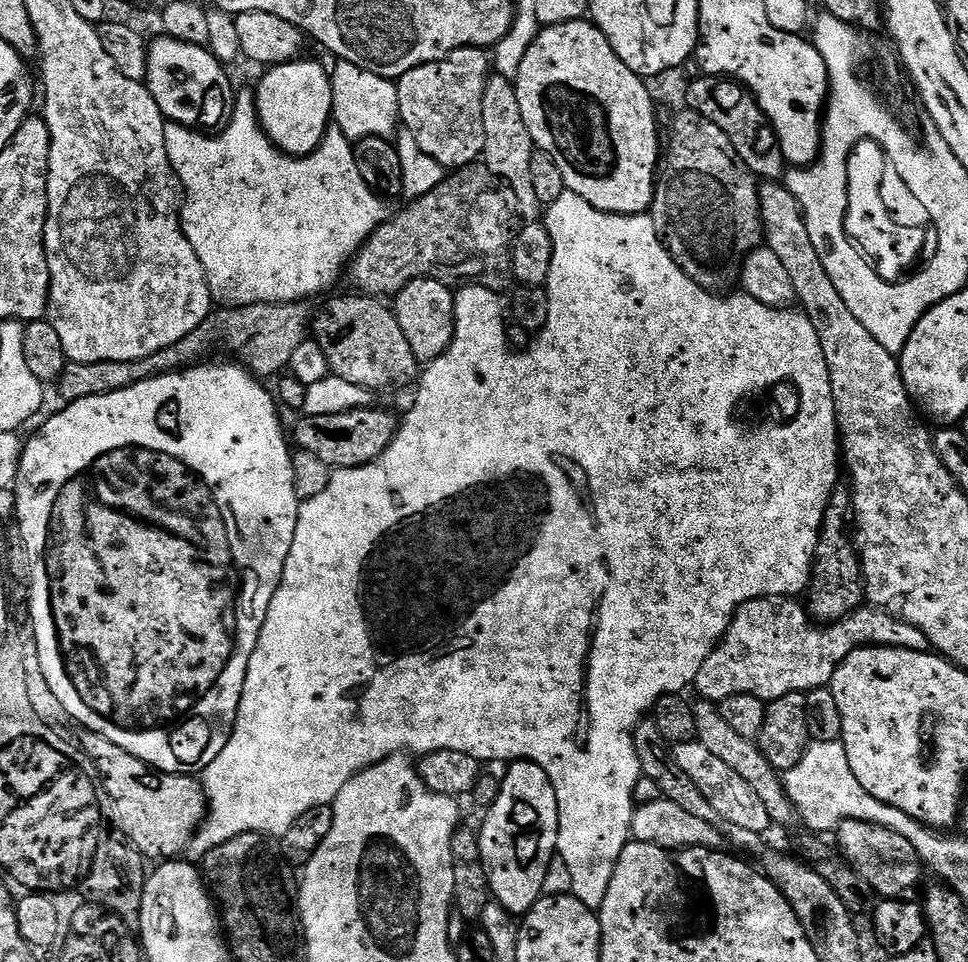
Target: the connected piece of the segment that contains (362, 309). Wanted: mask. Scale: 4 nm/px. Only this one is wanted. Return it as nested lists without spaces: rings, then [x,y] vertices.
[[[367,294],[355,295],[336,296],[325,302],[324,309],[317,316],[315,313],[311,317],[310,336],[318,346],[322,346],[329,373],[354,386],[369,390],[400,388],[408,383],[411,385],[418,376],[418,361],[414,358],[414,350],[410,350],[410,342],[406,342],[406,334],[402,334],[402,326],[398,326],[395,311],[389,305],[387,308],[383,299]]]

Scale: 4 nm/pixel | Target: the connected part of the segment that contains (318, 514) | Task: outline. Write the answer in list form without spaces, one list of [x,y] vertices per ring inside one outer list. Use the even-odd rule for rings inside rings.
[[[566,190],[566,191],[564,191],[564,193],[563,193],[563,194],[562,194],[562,198],[558,198],[558,202],[554,202],[554,203],[553,203],[553,204],[549,204],[549,205],[547,205],[547,208],[546,208],[546,223],[547,223],[547,226],[548,226],[548,233],[549,233],[549,234],[550,234],[550,238],[551,238],[551,239],[552,239],[552,246],[553,246],[553,248],[554,248],[554,256],[553,256],[553,258],[552,258],[552,261],[551,261],[551,262],[550,262],[550,274],[549,274],[549,275],[548,275],[548,282],[547,282],[547,285],[546,285],[546,287],[547,287],[547,290],[548,290],[548,301],[549,301],[549,302],[550,302],[550,314],[549,314],[549,315],[548,315],[548,317],[547,317],[547,318],[546,318],[546,326],[545,326],[545,327],[544,327],[544,329],[542,329],[542,331],[540,331],[540,333],[538,333],[538,335],[537,335],[537,336],[536,336],[536,337],[535,337],[535,339],[533,339],[533,340],[536,340],[536,341],[534,341],[534,342],[533,342],[533,344],[532,344],[532,345],[530,345],[530,346],[529,346],[529,348],[528,348],[528,349],[526,349],[526,350],[525,350],[525,352],[508,352],[508,353],[506,353],[506,354],[505,354],[505,356],[492,356],[492,343],[494,343],[494,342],[495,342],[495,340],[496,340],[496,332],[495,332],[495,330],[494,330],[494,329],[492,329],[492,292],[491,292],[491,290],[490,290],[490,289],[488,289],[488,288],[483,288],[483,286],[482,286],[482,285],[480,285],[480,282],[468,282],[468,283],[465,283],[465,284],[464,284],[464,285],[463,285],[463,287],[461,287],[461,288],[464,288],[464,289],[462,289],[462,290],[461,290],[461,292],[459,292],[459,291],[457,291],[457,292],[456,292],[456,293],[455,293],[455,298],[456,298],[456,301],[455,301],[455,302],[454,302],[454,336],[453,336],[453,338],[452,338],[452,341],[451,341],[451,342],[450,342],[450,346],[449,346],[449,347],[448,347],[448,349],[447,349],[447,350],[446,350],[446,354],[442,354],[442,355],[441,355],[441,356],[440,356],[440,357],[439,357],[439,358],[437,358],[437,359],[436,359],[436,360],[435,360],[435,361],[434,361],[434,363],[432,363],[432,364],[429,364],[429,365],[427,365],[427,367],[425,367],[425,368],[424,368],[424,369],[423,369],[423,371],[421,371],[421,372],[420,372],[420,373],[419,373],[419,376],[418,376],[418,383],[417,383],[417,384],[416,384],[416,385],[415,385],[415,388],[416,388],[416,387],[417,387],[417,388],[416,388],[416,401],[414,401],[414,402],[413,402],[413,404],[412,404],[412,409],[410,409],[410,410],[409,410],[409,412],[408,412],[408,413],[406,413],[406,414],[405,414],[405,416],[402,416],[402,419],[401,419],[401,420],[400,420],[400,421],[399,421],[399,424],[398,424],[398,427],[397,427],[397,429],[396,429],[396,437],[395,437],[395,438],[393,438],[393,439],[392,439],[392,441],[391,441],[391,442],[390,442],[390,446],[389,446],[389,447],[388,447],[388,449],[386,449],[386,451],[384,451],[384,452],[383,452],[383,453],[382,453],[382,454],[381,454],[381,456],[380,456],[380,457],[379,457],[379,458],[378,458],[378,459],[377,459],[377,460],[375,460],[375,461],[374,461],[374,462],[370,462],[370,463],[369,463],[369,464],[367,464],[367,465],[366,465],[366,466],[358,466],[358,467],[357,467],[357,468],[338,468],[338,469],[335,469],[335,471],[333,471],[333,474],[332,474],[332,477],[331,477],[331,478],[330,478],[330,484],[329,484],[329,485],[328,485],[328,486],[326,486],[326,490],[322,490],[322,494],[318,494],[318,498],[310,498],[310,499],[309,499],[309,500],[305,500],[305,501],[303,501],[303,503],[301,503],[301,506],[300,506],[300,513],[299,513],[299,514],[298,514],[298,526],[294,526],[294,546],[290,546],[290,554],[289,554],[289,555],[288,555],[288,557],[287,557],[287,558],[286,558],[286,566],[285,566],[285,567],[284,567],[284,573],[283,573],[283,574],[282,574],[282,578],[281,578],[281,579],[280,579],[280,585],[279,585],[279,586],[278,586],[278,590],[277,590],[277,591],[276,591],[276,593],[275,593],[275,594],[274,594],[274,598],[273,598],[273,599],[272,599],[272,601],[271,601],[271,602],[270,602],[270,606],[269,606],[269,607],[268,607],[268,613],[267,613],[267,614],[266,614],[266,618],[265,618],[265,619],[264,619],[264,625],[263,625],[263,626],[262,626],[262,630],[261,630],[261,631],[260,631],[260,637],[259,637],[259,638],[258,638],[258,642],[257,642],[257,643],[256,643],[256,649],[254,649],[254,650],[253,650],[253,651],[252,651],[252,657],[251,657],[251,658],[250,658],[250,666],[249,666],[249,667],[248,667],[248,669],[247,669],[247,670],[246,670],[246,682],[245,682],[245,683],[244,683],[244,689],[243,689],[243,690],[242,690],[242,698],[241,698],[241,699],[240,699],[240,709],[239,709],[239,710],[238,710],[238,714],[237,714],[237,715],[236,715],[236,725],[235,725],[235,726],[234,726],[234,730],[233,730],[233,731],[232,731],[232,733],[231,733],[231,734],[230,734],[230,738],[229,738],[229,739],[228,739],[228,741],[227,741],[227,742],[226,742],[226,746],[225,746],[225,747],[224,747],[224,749],[223,749],[223,750],[222,750],[222,754],[218,754],[218,758],[214,758],[214,762],[210,762],[210,766],[209,766],[209,767],[208,767],[208,768],[206,768],[206,769],[204,769],[204,771],[203,771],[203,773],[202,773],[202,783],[203,783],[203,785],[204,785],[204,797],[206,797],[206,799],[208,799],[208,814],[207,814],[207,816],[205,816],[205,818],[204,818],[204,823],[203,823],[203,824],[201,824],[201,826],[200,826],[200,828],[199,828],[199,829],[198,829],[198,830],[197,830],[197,831],[196,831],[196,834],[195,834],[195,836],[193,836],[193,837],[192,837],[192,840],[191,840],[191,842],[189,842],[189,843],[188,843],[188,847],[187,847],[187,849],[186,849],[186,852],[187,852],[187,855],[189,855],[189,854],[190,854],[190,855],[192,855],[192,856],[193,856],[193,857],[192,857],[192,856],[189,856],[189,857],[191,857],[191,859],[192,859],[192,860],[193,860],[193,861],[196,861],[196,862],[200,862],[200,861],[203,861],[203,859],[204,859],[204,855],[206,855],[206,853],[208,853],[208,852],[209,852],[209,851],[210,851],[210,850],[214,850],[214,846],[222,846],[222,842],[230,842],[230,838],[238,838],[238,834],[246,834],[246,833],[247,833],[247,832],[262,832],[262,833],[264,833],[264,835],[265,835],[265,836],[267,836],[267,837],[269,837],[269,838],[278,838],[278,837],[280,837],[280,835],[281,835],[281,834],[283,834],[283,832],[285,832],[285,831],[286,831],[286,830],[290,830],[290,826],[294,826],[294,822],[298,822],[298,818],[302,818],[302,814],[306,814],[306,810],[310,810],[310,809],[311,809],[311,808],[313,808],[313,807],[314,807],[314,806],[331,806],[331,804],[333,804],[333,802],[335,802],[335,800],[336,800],[336,799],[337,799],[337,798],[338,798],[338,794],[339,794],[339,793],[340,793],[340,791],[341,791],[341,790],[342,790],[342,786],[343,786],[343,785],[344,785],[344,784],[345,784],[345,783],[346,783],[346,782],[350,782],[350,778],[354,778],[354,777],[355,777],[355,776],[357,776],[357,775],[358,775],[358,774],[359,774],[359,772],[361,772],[361,771],[362,771],[362,770],[366,770],[366,769],[367,769],[367,768],[369,768],[369,767],[370,767],[370,766],[374,766],[374,765],[375,765],[375,764],[377,764],[377,763],[378,763],[378,762],[382,762],[382,761],[383,761],[383,760],[384,760],[384,759],[386,759],[386,758],[387,758],[387,757],[388,757],[388,756],[394,756],[394,755],[397,755],[397,754],[413,754],[413,753],[412,753],[412,752],[418,752],[418,753],[417,753],[417,754],[425,754],[425,753],[428,753],[428,752],[434,752],[434,751],[440,751],[440,750],[456,750],[456,751],[457,751],[457,752],[459,752],[459,753],[463,753],[463,754],[470,754],[470,757],[471,757],[471,758],[476,758],[476,759],[477,759],[477,760],[479,760],[479,761],[481,761],[481,762],[487,762],[487,760],[504,760],[504,761],[503,761],[503,762],[515,762],[515,761],[518,761],[518,760],[533,760],[533,761],[534,761],[534,762],[535,762],[535,764],[537,764],[537,765],[538,765],[538,766],[542,766],[542,770],[546,770],[546,778],[550,778],[550,786],[554,786],[554,794],[555,794],[555,795],[556,795],[556,797],[557,797],[557,798],[558,798],[558,842],[557,842],[557,843],[556,843],[556,850],[557,850],[557,853],[558,853],[558,859],[560,859],[560,860],[561,860],[561,861],[562,861],[562,862],[566,862],[566,867],[568,867],[568,869],[570,869],[570,878],[571,878],[571,879],[572,879],[572,890],[571,890],[571,895],[573,895],[573,896],[576,896],[576,897],[577,897],[577,898],[578,898],[578,902],[582,902],[582,906],[586,906],[586,907],[587,907],[587,908],[590,908],[590,909],[593,909],[593,910],[599,910],[599,909],[600,909],[600,907],[601,907],[601,906],[602,906],[602,902],[603,902],[603,901],[604,901],[604,899],[605,899],[605,898],[606,898],[606,890],[610,890],[610,878],[614,878],[614,866],[618,866],[618,857],[619,857],[619,856],[620,856],[620,855],[621,855],[621,854],[622,854],[622,850],[623,850],[623,849],[624,849],[624,848],[625,848],[625,847],[626,847],[626,845],[627,845],[627,844],[629,844],[629,843],[630,843],[630,837],[631,837],[631,835],[632,835],[632,814],[633,814],[633,811],[634,811],[634,801],[633,801],[633,796],[634,796],[634,794],[635,794],[635,784],[636,784],[636,783],[637,783],[637,782],[638,782],[638,780],[639,780],[639,779],[640,779],[640,778],[641,778],[641,775],[642,775],[642,773],[641,773],[641,771],[640,771],[640,763],[639,763],[639,762],[638,762],[638,754],[637,754],[637,753],[636,753],[636,751],[635,751],[635,750],[634,750],[634,733],[635,733],[635,730],[636,730],[636,727],[637,727],[637,726],[639,726],[639,725],[640,725],[640,721],[641,721],[641,720],[643,720],[643,719],[645,719],[645,716],[646,716],[646,714],[648,714],[648,713],[651,713],[651,711],[652,711],[652,709],[653,709],[653,708],[655,708],[655,707],[656,707],[656,704],[657,704],[657,702],[658,702],[658,701],[659,701],[659,700],[660,700],[660,699],[662,699],[662,697],[664,697],[664,696],[675,696],[675,695],[677,695],[677,694],[680,694],[680,693],[683,693],[683,692],[684,692],[684,691],[685,691],[685,690],[684,690],[684,689],[683,689],[683,688],[684,688],[684,687],[686,687],[686,686],[687,686],[687,684],[688,684],[688,687],[689,687],[689,686],[692,686],[692,685],[695,685],[695,682],[696,682],[696,679],[697,679],[697,678],[698,678],[698,670],[702,670],[702,662],[706,662],[706,658],[708,658],[708,657],[709,657],[709,656],[710,656],[710,654],[711,654],[711,653],[712,653],[712,651],[713,651],[713,649],[715,649],[715,648],[716,648],[716,646],[717,646],[717,644],[719,644],[719,643],[720,643],[720,641],[721,641],[721,640],[723,640],[723,639],[724,639],[724,634],[725,634],[725,632],[726,632],[726,630],[727,630],[727,629],[728,629],[728,627],[730,627],[730,626],[731,626],[731,625],[732,625],[732,618],[733,618],[733,616],[735,616],[735,614],[736,614],[736,611],[737,611],[737,610],[738,610],[738,609],[739,609],[739,608],[740,608],[740,607],[742,607],[742,605],[744,605],[744,604],[745,604],[745,603],[746,603],[746,602],[750,602],[750,601],[751,601],[751,600],[761,600],[761,599],[762,599],[762,598],[766,598],[766,597],[767,597],[767,596],[782,596],[782,597],[785,597],[785,598],[796,598],[796,597],[799,597],[799,596],[800,596],[800,595],[801,595],[801,594],[804,594],[804,593],[807,593],[807,591],[808,591],[808,582],[809,582],[809,580],[811,580],[811,578],[812,578],[812,564],[813,564],[813,562],[814,562],[814,561],[815,561],[815,560],[816,560],[816,547],[817,547],[817,546],[818,546],[818,534],[819,534],[819,533],[820,533],[820,527],[821,527],[821,526],[822,526],[822,518],[823,518],[823,517],[824,517],[824,515],[825,515],[825,514],[826,514],[826,510],[827,510],[827,509],[828,509],[828,499],[829,499],[829,498],[830,498],[830,497],[831,497],[831,496],[832,496],[832,491],[834,491],[834,489],[836,489],[836,488],[837,488],[837,486],[838,486],[838,480],[836,480],[836,467],[837,467],[837,468],[838,468],[838,469],[839,469],[839,468],[840,468],[840,467],[841,467],[841,464],[842,464],[842,449],[841,449],[841,447],[840,447],[840,441],[839,441],[839,439],[838,439],[838,429],[837,429],[837,427],[836,427],[836,407],[835,407],[835,406],[834,406],[834,398],[833,398],[833,397],[832,397],[832,387],[831,387],[831,386],[830,386],[830,374],[829,374],[829,373],[828,373],[828,367],[827,367],[827,366],[826,366],[826,358],[825,358],[825,357],[824,357],[824,355],[823,355],[823,354],[822,354],[822,342],[818,342],[818,334],[814,334],[814,326],[813,326],[813,325],[812,325],[812,323],[811,323],[811,322],[810,322],[810,318],[809,318],[809,317],[808,317],[808,316],[805,316],[805,315],[804,315],[804,313],[803,313],[803,311],[800,311],[800,310],[795,310],[795,311],[796,311],[796,312],[792,312],[792,311],[793,311],[793,309],[792,309],[792,308],[791,308],[791,307],[786,307],[786,308],[771,308],[771,307],[770,307],[770,306],[766,306],[766,305],[765,305],[765,304],[763,304],[763,303],[762,303],[762,302],[758,302],[758,301],[757,301],[757,300],[755,300],[755,299],[754,299],[754,298],[750,298],[750,297],[749,297],[749,296],[745,296],[745,295],[743,295],[743,294],[737,294],[737,296],[732,296],[732,295],[736,295],[736,294],[717,294],[717,293],[715,293],[715,292],[707,292],[707,290],[706,290],[706,289],[704,289],[704,288],[703,288],[703,287],[702,287],[702,286],[698,286],[698,282],[694,282],[694,281],[693,281],[693,280],[691,280],[691,279],[690,279],[690,278],[689,278],[689,276],[687,276],[687,274],[685,274],[685,272],[683,272],[683,271],[682,271],[682,269],[680,269],[680,267],[679,267],[679,266],[678,266],[678,262],[674,262],[674,258],[670,258],[670,254],[669,254],[669,253],[668,253],[668,252],[667,252],[667,250],[665,250],[665,248],[664,248],[664,243],[663,243],[663,242],[661,242],[661,240],[660,240],[660,235],[659,235],[659,234],[658,234],[658,230],[657,230],[657,229],[656,229],[656,227],[655,227],[655,226],[654,226],[654,222],[653,222],[653,221],[652,221],[652,218],[651,218],[651,215],[648,215],[648,214],[641,214],[641,215],[639,215],[639,216],[623,216],[623,215],[622,215],[622,214],[610,214],[610,213],[609,213],[609,212],[603,212],[603,211],[602,211],[602,210],[598,210],[598,209],[597,209],[597,208],[595,208],[595,207],[594,207],[594,206],[590,206],[590,202],[586,202],[586,198],[578,198],[578,194],[574,194],[574,193],[573,193],[573,192],[569,192],[569,191],[567,191],[567,190]],[[783,372],[785,372],[785,373],[786,373],[786,374],[790,374],[790,375],[791,375],[791,377],[793,377],[793,378],[794,378],[794,379],[795,379],[795,380],[797,380],[797,382],[799,382],[799,383],[801,383],[801,387],[804,387],[804,388],[805,388],[805,392],[804,392],[804,394],[803,394],[803,396],[804,396],[804,414],[803,414],[803,415],[802,415],[802,416],[800,416],[800,419],[799,419],[799,420],[796,420],[796,424],[792,424],[792,428],[779,428],[779,430],[778,430],[778,431],[776,431],[776,432],[744,432],[744,431],[742,431],[742,430],[741,430],[741,429],[740,429],[740,428],[736,428],[736,424],[732,424],[732,404],[736,404],[736,400],[740,400],[740,396],[744,396],[744,392],[748,392],[748,391],[749,391],[749,390],[750,390],[750,389],[752,389],[752,388],[760,388],[760,384],[763,384],[763,383],[767,383],[767,380],[779,380],[779,379],[780,379],[780,376],[781,376],[781,375],[782,375],[782,374],[783,374]]]

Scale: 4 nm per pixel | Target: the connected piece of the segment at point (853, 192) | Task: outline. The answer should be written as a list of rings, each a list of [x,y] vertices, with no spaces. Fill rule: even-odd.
[[[857,143],[852,149],[856,156],[850,154],[848,159],[848,212],[844,215],[844,229],[879,276],[884,280],[899,281],[919,258],[924,243],[927,240],[929,243],[930,226],[924,223],[924,208],[908,196],[908,188],[900,184],[900,176],[884,164],[880,148]]]

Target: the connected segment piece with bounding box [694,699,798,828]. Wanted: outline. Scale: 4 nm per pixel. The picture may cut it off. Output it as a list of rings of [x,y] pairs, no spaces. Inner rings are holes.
[[[701,699],[699,703],[695,705],[696,713],[694,714],[696,740],[702,746],[706,746],[706,750],[710,750],[710,754],[714,754],[714,758],[726,762],[726,766],[730,766],[730,770],[734,770],[734,774],[742,774],[746,786],[750,790],[754,790],[754,794],[758,794],[758,798],[762,798],[762,806],[766,806],[773,825],[781,824],[782,827],[788,828],[792,823],[797,823],[796,807],[786,794],[781,773],[777,772],[774,766],[770,766],[770,762],[762,754],[759,743],[740,737],[722,719],[722,714],[713,701]]]

